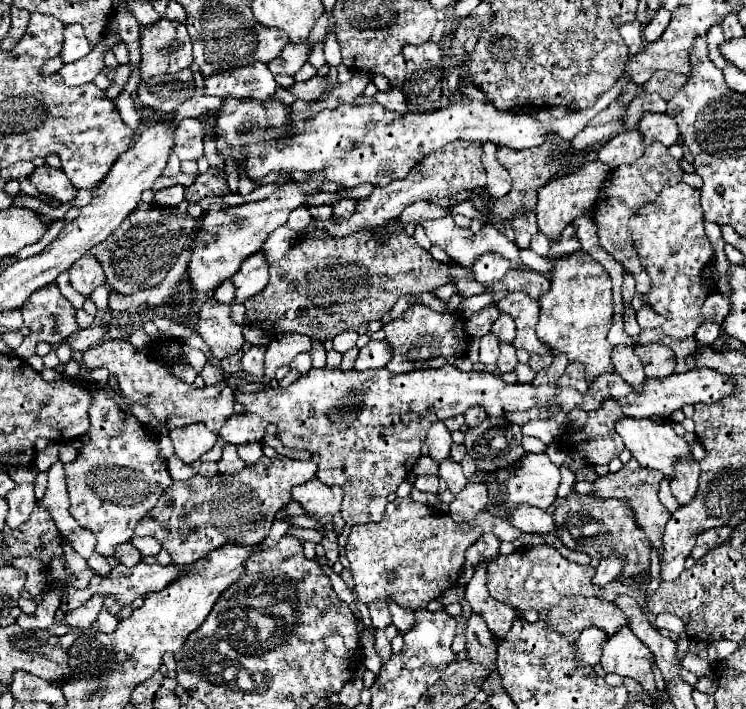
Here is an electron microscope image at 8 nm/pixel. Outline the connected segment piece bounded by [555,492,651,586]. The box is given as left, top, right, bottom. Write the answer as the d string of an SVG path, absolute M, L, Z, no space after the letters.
M575 492L569 494L569 498L555 502L555 520L561 542L571 550L583 550L591 558L603 560L609 552L617 552L617 556L625 556L625 568L621 570L621 576L617 576L617 582L625 586L633 584L647 584L649 580L649 542L645 538L645 532L637 528L631 508L625 500L599 500L589 494L579 496Z

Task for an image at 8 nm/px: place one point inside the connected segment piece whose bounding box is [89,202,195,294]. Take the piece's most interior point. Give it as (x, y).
(142, 250)

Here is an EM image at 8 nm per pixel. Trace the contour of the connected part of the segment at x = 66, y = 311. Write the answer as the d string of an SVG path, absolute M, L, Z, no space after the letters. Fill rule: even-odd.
M54 284L45 286L41 290L37 290L37 294L29 296L29 300L21 306L21 312L23 312L25 326L30 330L30 334L25 338L23 344L15 350L15 354L23 360L27 360L35 354L39 342L61 344L61 342L65 342L77 330L75 310L73 310L71 302L67 302L63 298L63 294L59 292L59 288ZM53 302L57 302L57 304L53 304Z

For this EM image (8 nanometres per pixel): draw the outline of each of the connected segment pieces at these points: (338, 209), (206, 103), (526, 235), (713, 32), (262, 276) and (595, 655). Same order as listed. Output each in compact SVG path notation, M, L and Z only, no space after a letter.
M339 200L337 204L333 204L333 216L335 218L349 218L355 212L357 202L355 200Z
M193 62L190 68L193 72L196 89L192 98L185 101L175 110L173 123L176 128L185 118L198 118L209 110L218 111L222 104L222 98L205 96L203 94L204 79L199 68L197 68L197 64Z
M523 212L513 218L513 230L515 230L515 244L519 248L529 248L529 242L533 234L537 232L537 218L535 212Z
M713 24L711 30L707 32L707 42L709 42L709 56L711 60L719 66L719 68L725 68L727 66L727 60L723 60L723 56L719 54L719 44L725 40L723 36L723 28L719 24Z
M257 252L245 264L241 264L241 272L233 276L235 286L235 300L233 302L245 302L249 296L261 292L267 286L269 280L269 264L265 262L265 254Z
M585 628L575 642L577 646L577 662L579 664L589 664L595 666L601 658L601 644L607 640L607 634L601 632L599 628Z

